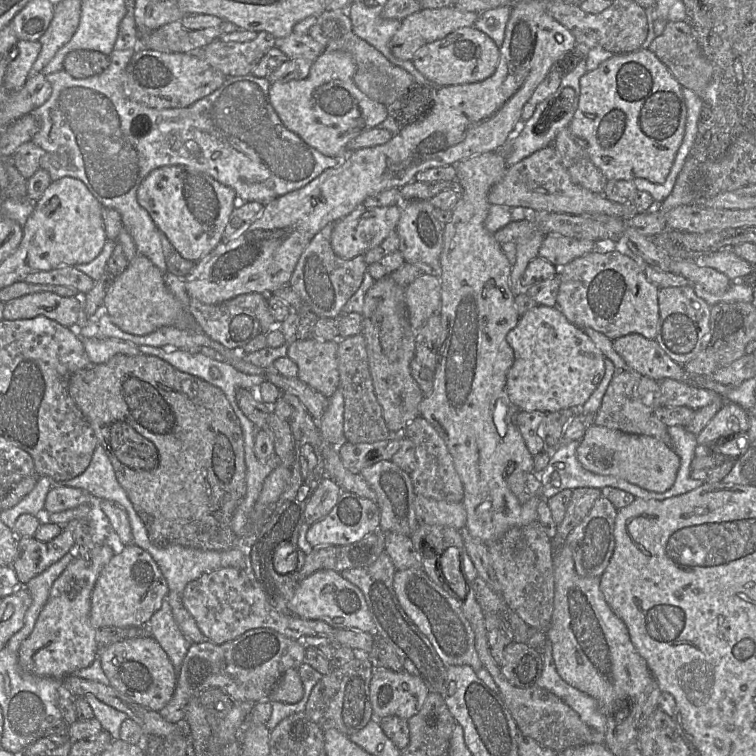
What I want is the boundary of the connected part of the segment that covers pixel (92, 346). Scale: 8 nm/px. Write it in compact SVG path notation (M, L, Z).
M117 338L81 339L91 365L105 363L118 354L136 356L141 353L137 345Z

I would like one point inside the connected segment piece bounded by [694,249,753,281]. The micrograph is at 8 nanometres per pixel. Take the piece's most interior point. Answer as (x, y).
(725, 261)

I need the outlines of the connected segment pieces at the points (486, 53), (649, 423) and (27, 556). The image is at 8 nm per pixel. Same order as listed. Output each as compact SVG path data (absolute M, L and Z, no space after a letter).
M474 27L456 29L446 37L421 47L411 60L415 69L437 86L455 86L483 81L496 70L499 47Z
M581 328L610 359L615 367L612 380L603 396L601 406L594 418L594 425L619 430L634 435L651 436L670 445L668 427L655 414L660 407L659 381L645 377L631 369L613 348L613 341L592 328Z
M73 520L65 524L62 526L60 534L47 542L39 541L35 537L18 537L17 557L12 567L20 584L25 585L32 578L45 571L48 567L66 555L75 544L75 532L78 530L89 533L89 527L86 520Z

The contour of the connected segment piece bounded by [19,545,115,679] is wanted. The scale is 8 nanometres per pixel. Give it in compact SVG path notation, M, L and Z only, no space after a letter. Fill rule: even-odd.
M92 545L80 552L54 581L35 627L19 648L20 667L38 677L64 679L87 668L99 657L96 632L90 623L91 596L102 569L115 551L108 545Z

